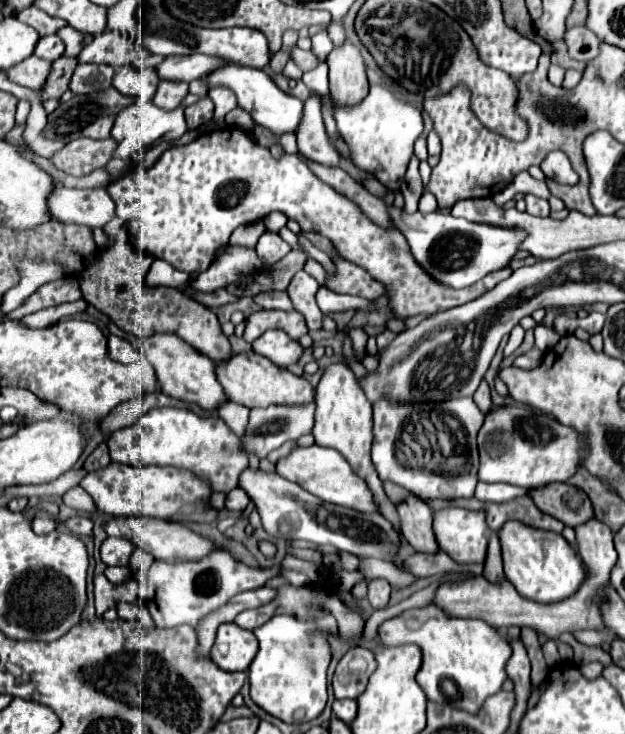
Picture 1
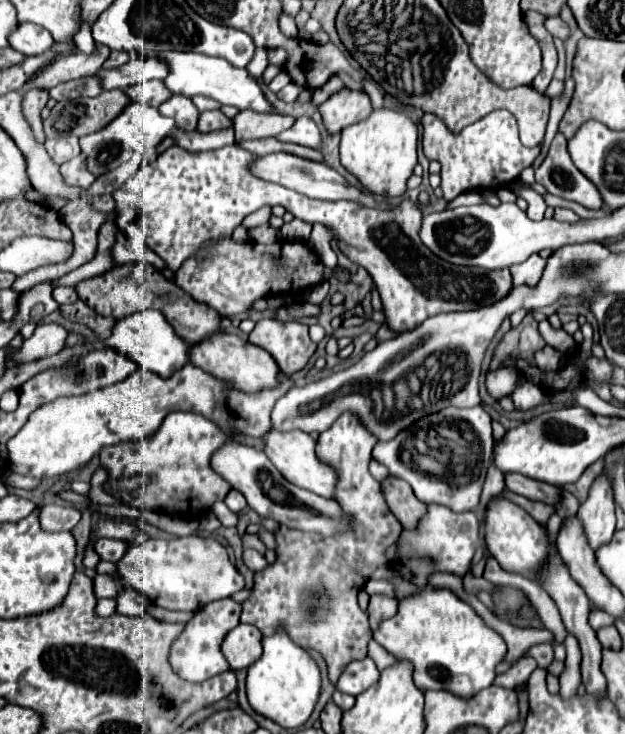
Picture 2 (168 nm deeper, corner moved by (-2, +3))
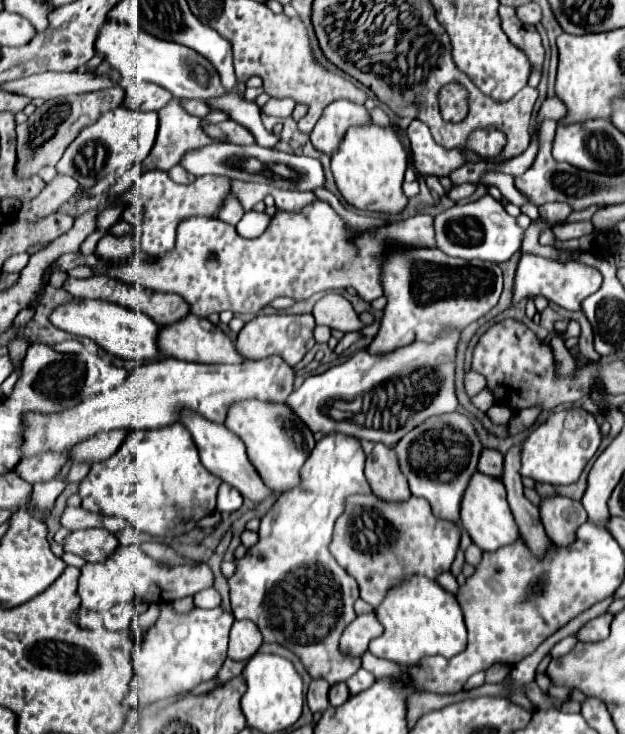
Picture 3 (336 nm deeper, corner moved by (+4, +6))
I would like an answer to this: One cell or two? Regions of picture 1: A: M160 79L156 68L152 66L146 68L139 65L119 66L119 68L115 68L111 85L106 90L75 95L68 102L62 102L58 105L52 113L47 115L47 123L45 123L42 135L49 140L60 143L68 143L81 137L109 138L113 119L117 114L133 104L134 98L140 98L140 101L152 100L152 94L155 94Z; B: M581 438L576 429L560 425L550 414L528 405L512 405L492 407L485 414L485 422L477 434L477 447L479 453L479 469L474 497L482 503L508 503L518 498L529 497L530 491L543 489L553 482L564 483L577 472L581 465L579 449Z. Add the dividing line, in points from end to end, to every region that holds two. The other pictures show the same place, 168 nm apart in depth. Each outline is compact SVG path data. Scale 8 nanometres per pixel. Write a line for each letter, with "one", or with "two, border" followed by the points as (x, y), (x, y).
A: two, border (110, 85), (113, 85), (121, 93), (134, 97)
B: two, border (479, 481), (505, 482), (531, 490)

